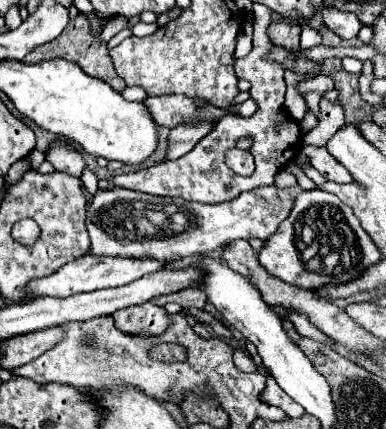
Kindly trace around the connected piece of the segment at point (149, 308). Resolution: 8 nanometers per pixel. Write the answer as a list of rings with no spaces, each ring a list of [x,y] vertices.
[[[151,302],[123,308],[113,314],[113,320],[119,330],[129,332],[129,334],[145,334],[145,336],[161,334],[161,332],[165,332],[165,328],[169,324],[167,310],[159,308]]]

